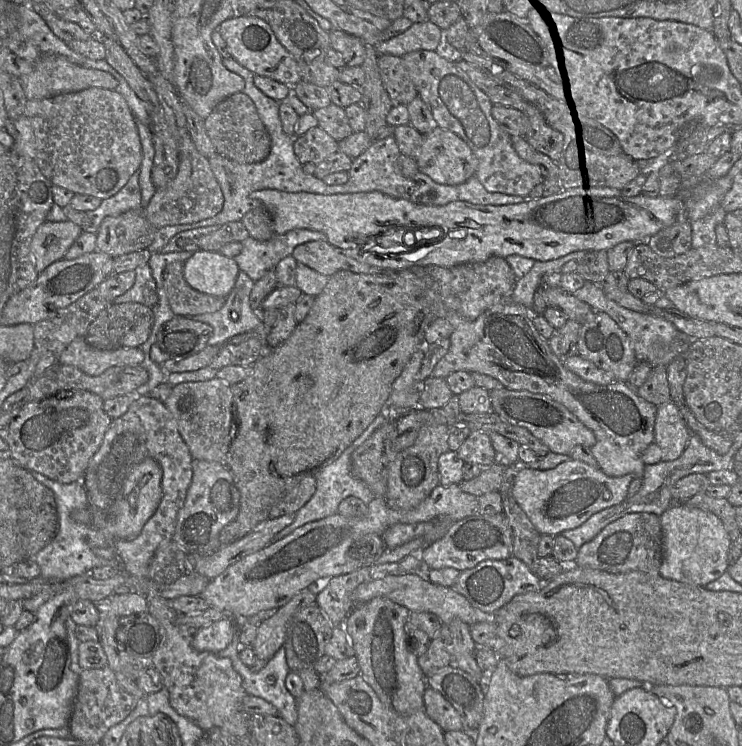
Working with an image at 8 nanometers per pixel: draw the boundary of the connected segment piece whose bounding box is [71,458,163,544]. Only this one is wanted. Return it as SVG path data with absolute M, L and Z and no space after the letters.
M145 458L128 474L107 510L97 507L76 509L71 513L71 517L78 523L89 524L100 530L111 544L117 540L133 540L141 533L145 523L155 513L161 502L163 496L161 481L162 469L159 463L153 458Z

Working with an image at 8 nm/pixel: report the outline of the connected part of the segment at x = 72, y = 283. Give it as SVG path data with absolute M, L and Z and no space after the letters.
M96 250L76 259L60 259L39 273L35 282L13 295L4 307L1 325L12 326L21 323L36 324L56 316L62 310L85 294L94 290L107 277L113 274L114 258Z

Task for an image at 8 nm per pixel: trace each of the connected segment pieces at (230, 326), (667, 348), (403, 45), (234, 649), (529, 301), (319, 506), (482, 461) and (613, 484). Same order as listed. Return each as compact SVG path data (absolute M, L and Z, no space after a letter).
M240 272L233 290L219 311L192 317L212 327L207 346L222 347L231 338L243 333L252 333L265 343L270 328L262 321L259 310L254 310L251 306L250 294L254 284L249 276Z
M585 282L579 290L573 293L578 300L587 303L594 311L608 314L618 326L628 335L635 357L638 362L649 363L653 368L667 367L675 358L684 356L689 347L685 334L680 332L669 321L647 313L636 312L618 305L609 299L600 285Z
M432 22L414 23L403 33L376 44L378 55L390 54L402 57L410 52L425 50L444 52L445 31Z
M239 630L227 648L218 655L231 659L233 668L243 679L243 687L247 695L267 700L276 707L278 716L295 726L298 711L296 698L285 686L285 679L291 671L286 661L285 648L282 646L261 670L253 672L239 658L241 645L238 633Z
M575 251L555 260L535 261L532 269L525 276L517 279L511 301L532 311L534 295L540 287L545 285L545 278L559 273L565 263L577 261L585 254L585 251Z
M386 412L378 415L375 420L367 427L367 429L335 460L321 467L314 472L316 478L316 491L312 498L294 515L294 520L291 525L285 527L275 537L274 541L280 540L292 533L295 529L316 520L323 519L338 513L340 502L349 497L354 496L362 500L366 505L369 504L375 495L371 490L359 479L355 478L350 472L350 462L353 452L388 419Z
M472 430L456 453L463 461L482 467L500 461L491 443L489 433L479 430Z
M570 459L549 470L520 467L514 475L509 494L541 535L557 536L581 526L593 514L624 502L629 484L636 477L636 473L609 476L599 467Z

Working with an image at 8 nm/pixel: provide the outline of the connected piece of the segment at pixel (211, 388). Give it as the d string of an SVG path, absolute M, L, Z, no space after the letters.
M219 378L208 381L183 382L172 387L171 394L164 402L164 405L171 413L177 429L187 444L193 459L226 465L230 445L237 433L234 398L231 385Z

